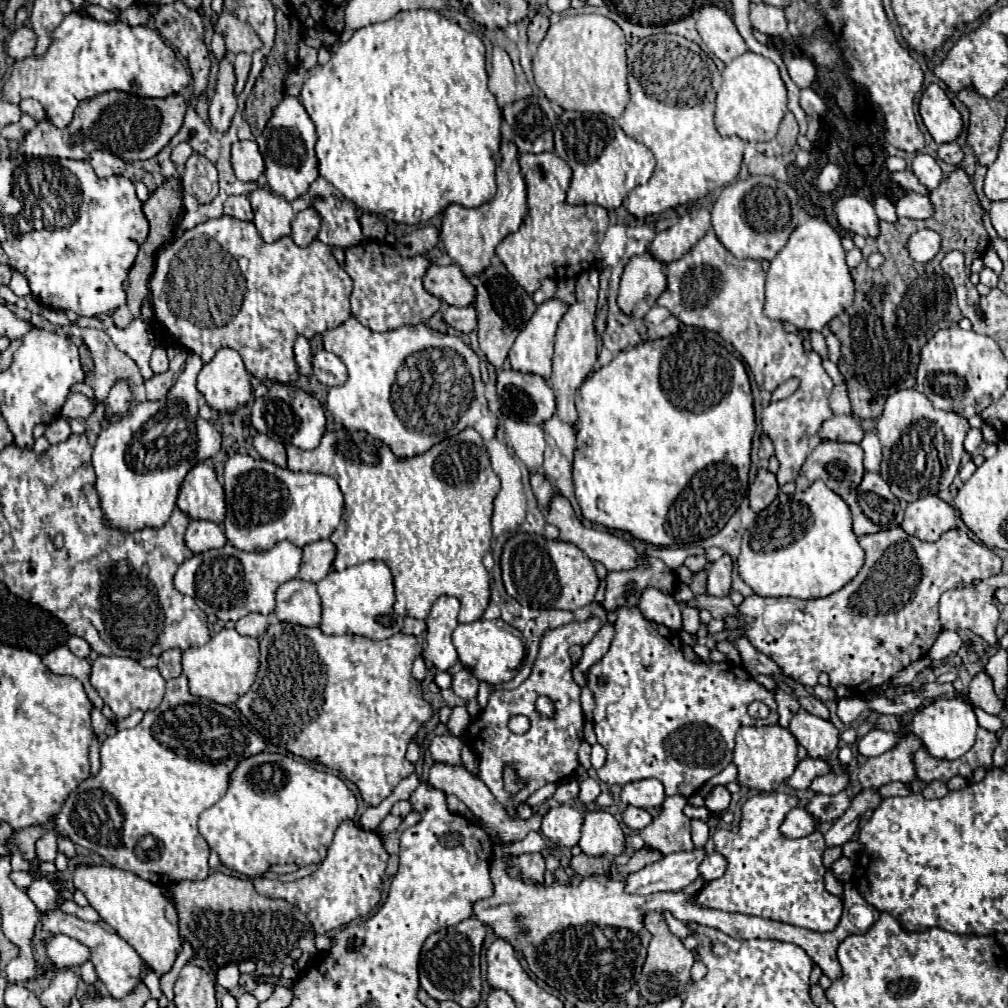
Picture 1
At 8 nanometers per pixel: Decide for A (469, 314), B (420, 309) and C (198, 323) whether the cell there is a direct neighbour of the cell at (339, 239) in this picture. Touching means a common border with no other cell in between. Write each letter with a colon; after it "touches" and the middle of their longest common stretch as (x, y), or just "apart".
A: apart
B: touches (355, 244)
C: touches (324, 242)

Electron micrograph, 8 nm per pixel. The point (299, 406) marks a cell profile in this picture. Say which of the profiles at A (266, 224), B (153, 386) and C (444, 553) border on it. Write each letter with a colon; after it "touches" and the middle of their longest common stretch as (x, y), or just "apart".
A: apart
B: apart
C: touches (304, 448)

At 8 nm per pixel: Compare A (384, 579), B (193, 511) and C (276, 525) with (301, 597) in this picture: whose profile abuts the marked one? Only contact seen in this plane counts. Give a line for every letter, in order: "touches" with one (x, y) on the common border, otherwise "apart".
A: touches (320, 604)
B: apart
C: apart

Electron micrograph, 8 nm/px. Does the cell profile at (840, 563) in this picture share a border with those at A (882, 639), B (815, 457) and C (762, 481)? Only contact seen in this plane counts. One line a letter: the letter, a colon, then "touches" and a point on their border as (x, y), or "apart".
A: touches (822, 596)
B: touches (826, 485)
C: touches (770, 504)

